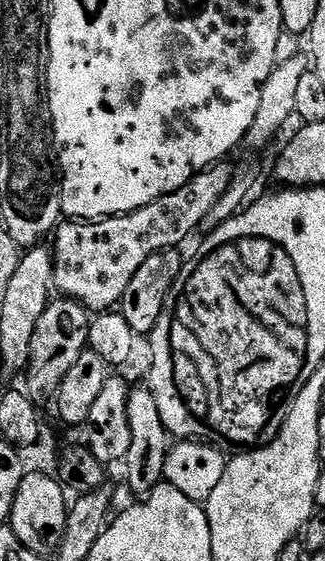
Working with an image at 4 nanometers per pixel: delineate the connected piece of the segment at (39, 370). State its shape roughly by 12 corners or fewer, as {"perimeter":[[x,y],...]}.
{"perimeter":[[56,298],[34,330],[31,400],[55,401],[89,347],[90,313]]}

